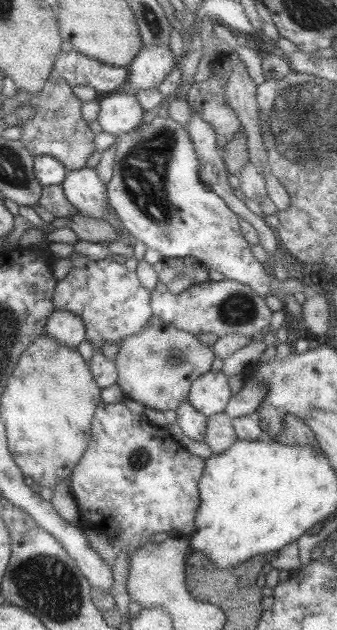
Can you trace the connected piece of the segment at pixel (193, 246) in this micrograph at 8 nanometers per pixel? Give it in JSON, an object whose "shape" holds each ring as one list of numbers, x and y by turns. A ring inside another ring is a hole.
{"shape":[[155,117,151,123,141,125,129,134,117,137,113,178,106,185,108,200,116,216,123,222,125,229,147,248,157,250,164,258,193,257,209,269,223,273,224,277,255,290,266,297,269,293,280,294,298,291,304,292,306,284,296,278,280,281,273,275,266,264,259,263,251,251,240,228,240,217,229,209,225,200,205,185,199,177,200,164,197,153,191,143,189,131,184,125,171,117]]}

